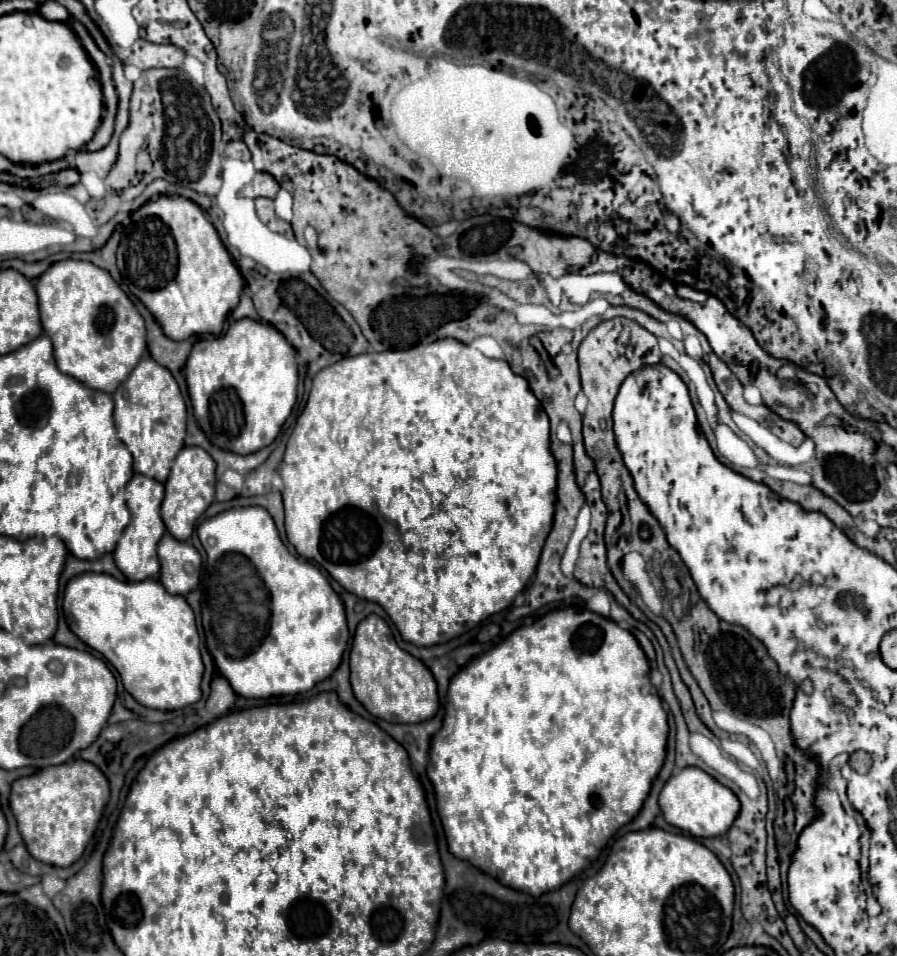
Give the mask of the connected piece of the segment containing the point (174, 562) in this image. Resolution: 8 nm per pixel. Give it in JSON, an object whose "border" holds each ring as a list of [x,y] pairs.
{"border":[[[163,535],[159,541],[159,559],[161,559],[161,583],[167,593],[187,595],[191,589],[199,587],[201,575],[201,555],[199,551],[185,541]]]}

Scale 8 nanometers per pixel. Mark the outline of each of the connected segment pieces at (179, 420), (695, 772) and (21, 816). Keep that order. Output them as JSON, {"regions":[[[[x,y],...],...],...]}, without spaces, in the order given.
{"regions":[[[[144,357],[129,377],[113,393],[115,401],[115,427],[119,439],[133,453],[133,473],[141,473],[155,481],[165,483],[173,465],[173,459],[185,445],[185,421],[187,409],[183,395],[171,371],[151,357]]],[[[685,767],[673,773],[659,795],[659,805],[669,825],[689,831],[693,837],[725,835],[727,829],[731,829],[735,817],[739,817],[739,809],[741,809],[737,795],[699,767]]],[[[71,759],[63,765],[45,767],[29,777],[17,779],[9,797],[11,811],[29,853],[33,859],[55,867],[69,867],[83,855],[107,801],[109,783],[105,775],[83,759]]]]}

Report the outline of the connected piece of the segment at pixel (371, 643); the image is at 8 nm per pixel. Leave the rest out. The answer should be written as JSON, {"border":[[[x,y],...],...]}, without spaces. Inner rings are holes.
{"border":[[[369,615],[359,623],[349,653],[349,665],[353,693],[373,717],[389,723],[421,723],[437,713],[435,677],[419,659],[395,643],[389,625],[379,615]]]}

